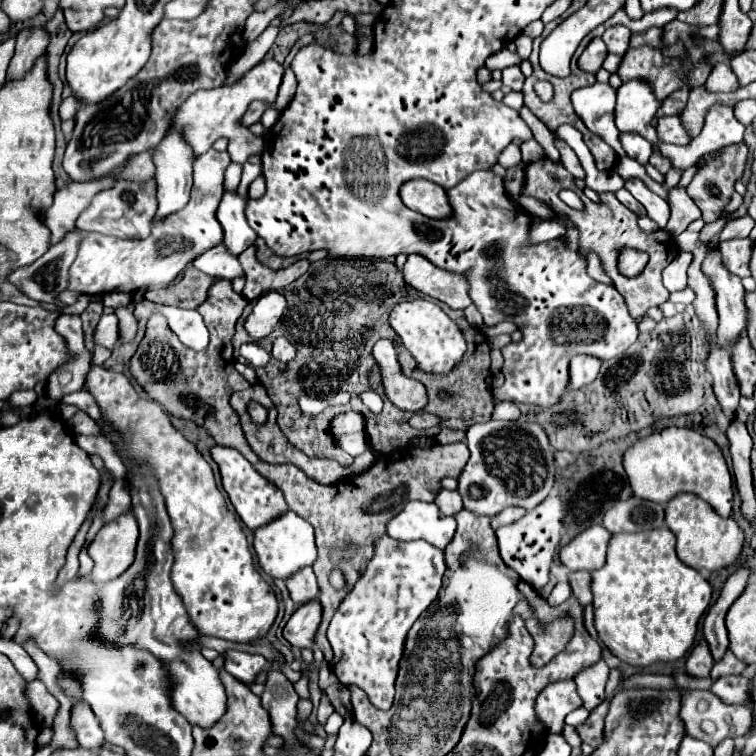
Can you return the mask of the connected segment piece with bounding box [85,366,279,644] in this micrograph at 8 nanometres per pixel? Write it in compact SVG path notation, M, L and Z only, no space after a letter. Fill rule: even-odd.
M91 366L85 378L85 384L89 386L89 392L97 398L103 416L115 424L115 428L119 428L125 436L127 436L127 444L125 444L125 454L131 454L135 460L145 460L155 468L155 474L159 478L159 486L161 492L165 496L165 504L167 504L167 512L169 518L175 526L175 538L171 542L173 550L175 550L175 570L171 574L177 592L183 598L183 604L187 606L187 612L195 618L197 628L205 634L205 632L213 632L213 636L219 636L223 640L235 642L235 644L251 644L259 638L265 638L269 628L273 626L279 606L277 606L277 598L273 588L259 576L259 572L253 566L253 556L247 544L247 536L241 528L241 524L237 522L237 518L229 512L227 502L223 492L217 488L215 482L215 474L213 468L209 466L209 462L203 458L203 454L197 450L197 446L193 442L189 442L183 432L179 432L167 412L153 400L143 400L141 396L137 396L137 392L133 390L133 386L129 384L125 374L107 370L107 368L99 368L99 366Z

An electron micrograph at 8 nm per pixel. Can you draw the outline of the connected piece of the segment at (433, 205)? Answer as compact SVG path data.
M409 180L399 188L403 204L429 218L445 218L451 214L447 194L439 184L429 180Z

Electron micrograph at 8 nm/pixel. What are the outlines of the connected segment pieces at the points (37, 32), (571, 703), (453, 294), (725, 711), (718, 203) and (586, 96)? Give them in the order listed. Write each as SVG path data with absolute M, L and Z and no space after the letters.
M25 28L25 30L21 30L19 36L17 36L15 54L13 54L9 68L7 68L7 80L25 78L31 72L35 60L39 56L43 56L47 44L49 44L49 36L47 36L45 28Z
M561 680L549 684L537 698L535 710L539 714L539 720L543 726L547 726L549 732L561 732L565 724L565 716L579 708L583 702L575 690L573 680Z
M421 254L407 256L403 266L403 276L409 286L423 292L425 296L449 304L451 308L467 308L471 304L467 274L469 272L455 274L441 270Z
M683 690L679 718L683 720L687 736L709 742L711 746L717 746L725 738L747 736L751 732L751 728L753 728L753 710L749 706L725 704L711 690Z
M743 142L723 148L721 154L713 152L713 154L707 154L707 156L701 158L701 162L705 162L705 164L695 174L695 178L691 180L691 184L687 186L687 192L693 198L693 202L699 206L699 210L703 212L703 220L705 222L715 222L715 220L719 220L725 214L723 210L729 204L731 194L735 192L733 184L737 182L737 178L741 178L741 174L745 170L747 158L749 158L749 150L747 150L747 146Z
M595 82L593 86L575 90L571 100L573 100L577 116L585 122L585 126L591 132L599 134L603 140L607 140L609 144L613 142L611 148L617 150L619 130L613 122L615 120L615 96L617 96L617 90L609 82L607 84Z

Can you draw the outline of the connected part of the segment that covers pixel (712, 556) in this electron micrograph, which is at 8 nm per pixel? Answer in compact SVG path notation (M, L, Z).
M679 494L667 504L665 522L669 530L677 536L677 556L695 570L717 572L739 560L743 550L745 534L739 524L731 518L721 518L705 500L695 494Z

